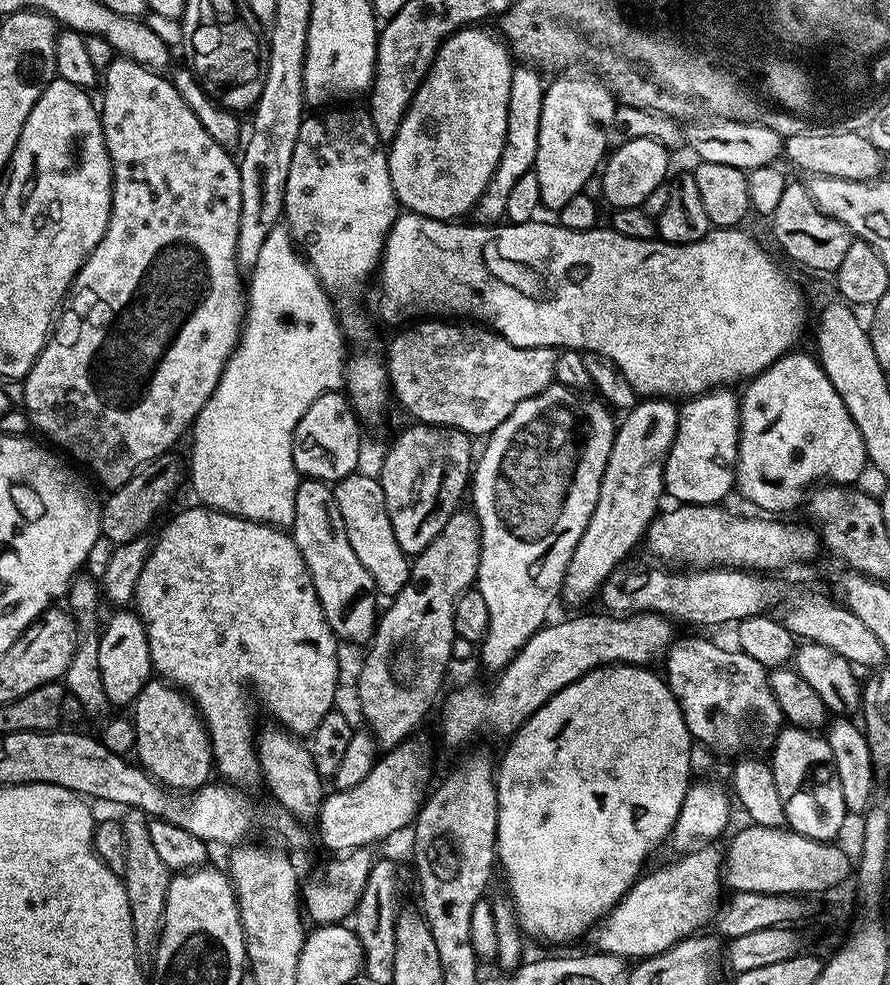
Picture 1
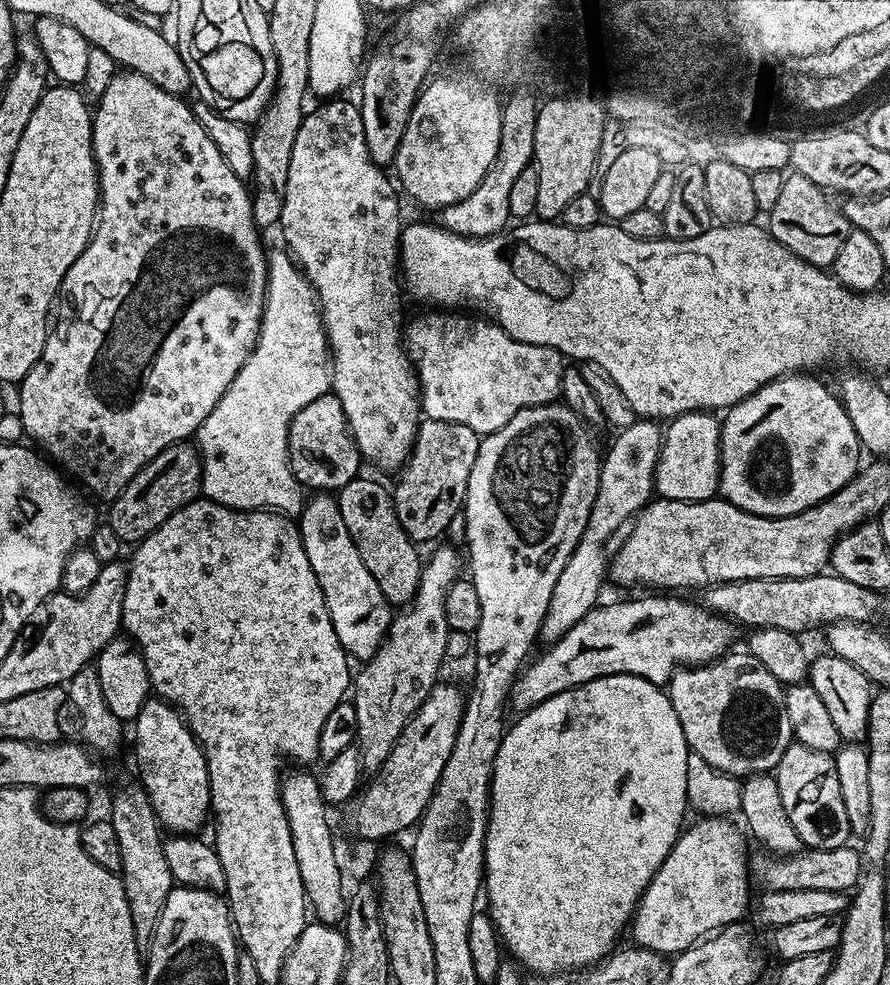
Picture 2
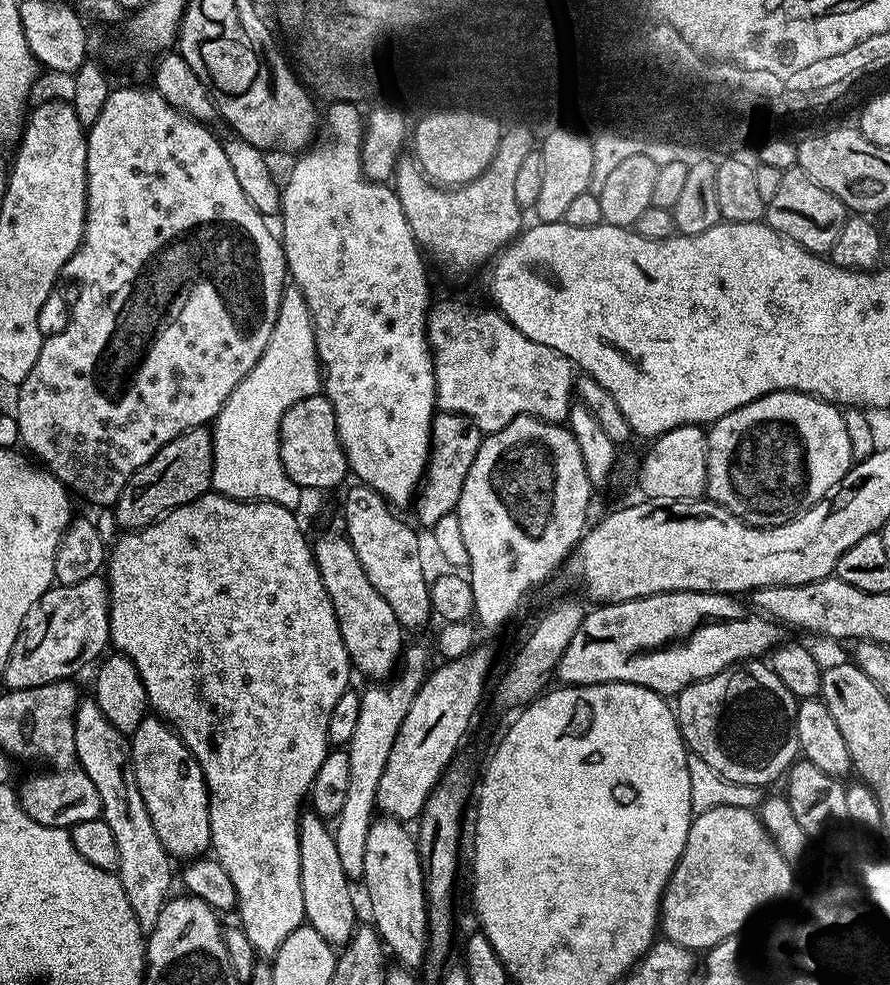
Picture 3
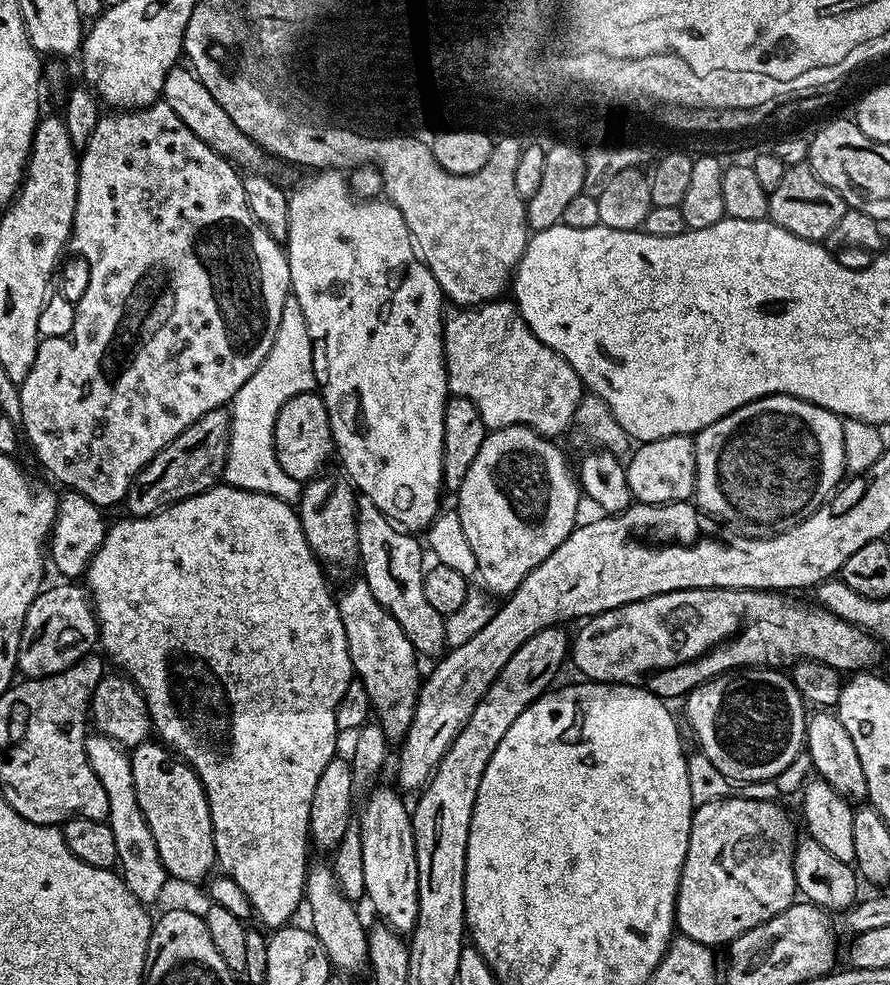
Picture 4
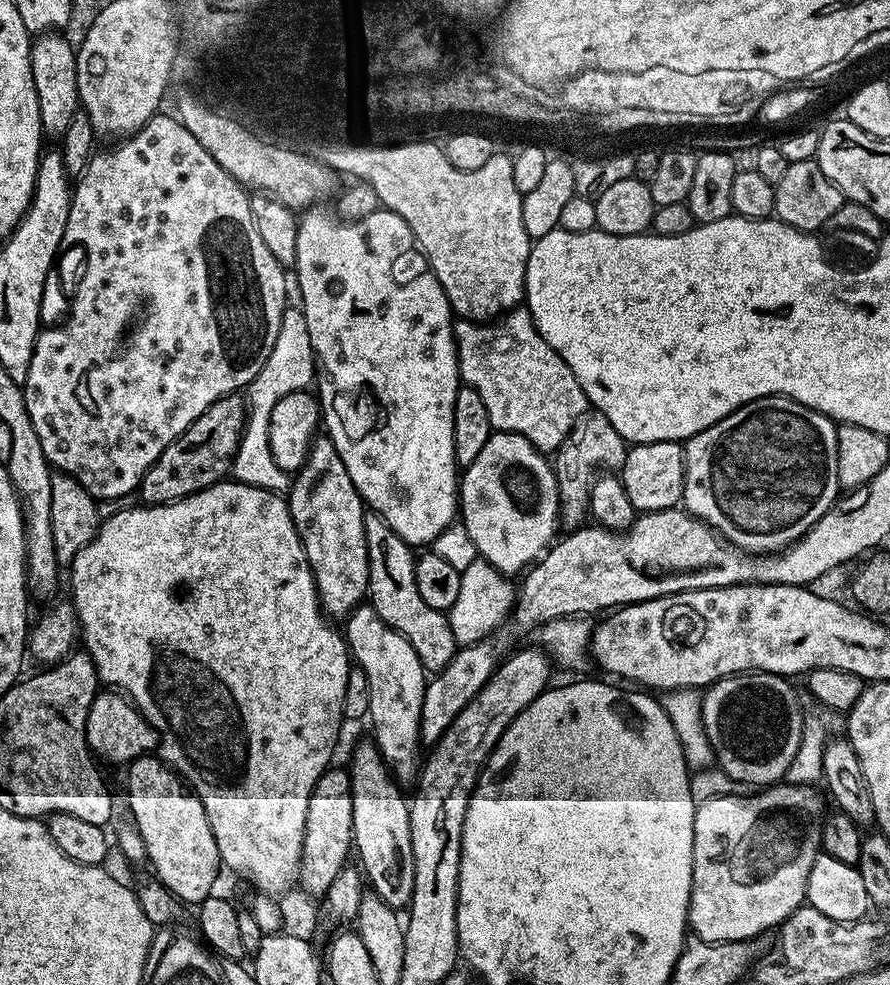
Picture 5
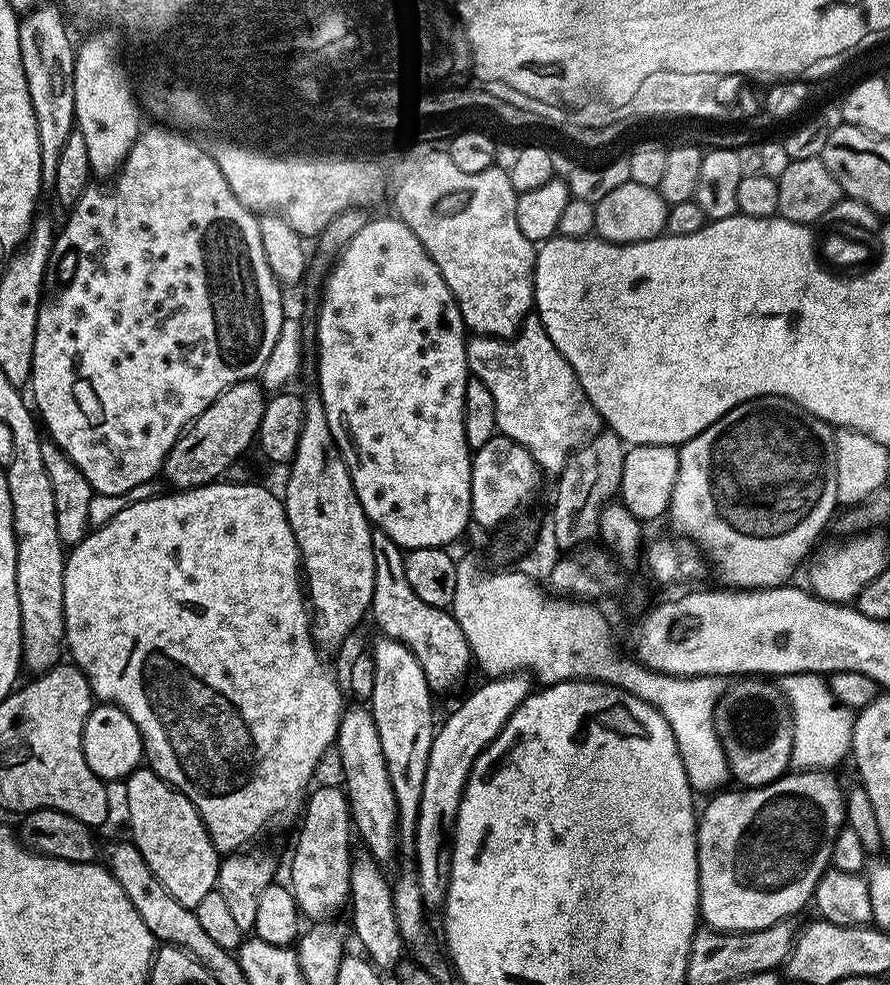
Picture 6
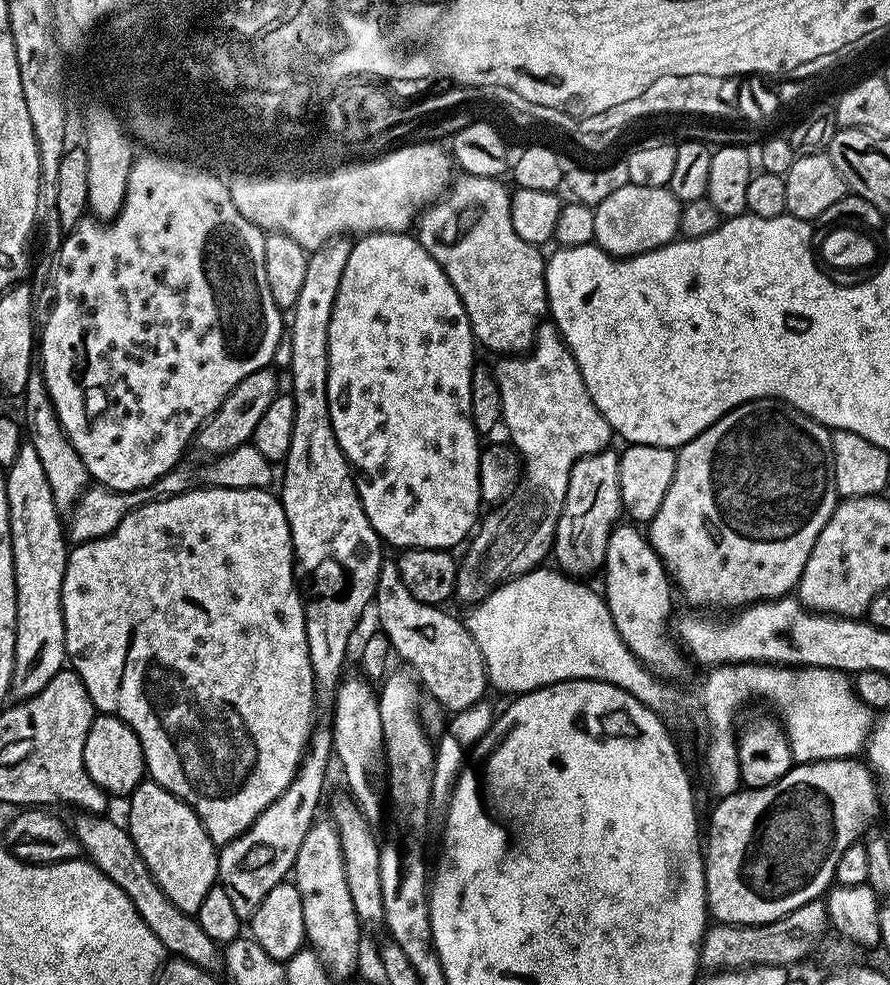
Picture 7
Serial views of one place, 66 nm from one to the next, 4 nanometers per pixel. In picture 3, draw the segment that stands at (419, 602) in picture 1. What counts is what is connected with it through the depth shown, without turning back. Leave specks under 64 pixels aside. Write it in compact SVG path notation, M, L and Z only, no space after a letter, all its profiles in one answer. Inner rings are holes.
M408 646L402 653L398 671L391 679L373 683L373 688L360 692L358 727L354 729L354 738L350 738L346 745L350 758L350 783L346 789L346 803L334 820L338 859L342 862L342 870L346 870L349 881L359 881L364 875L366 834L374 819L378 782L382 782L382 770L386 770L386 758L390 758L390 746L394 746L398 726L402 726L402 718L406 718L406 710L410 710L410 702L414 702L414 694L418 694L429 671L427 650Z

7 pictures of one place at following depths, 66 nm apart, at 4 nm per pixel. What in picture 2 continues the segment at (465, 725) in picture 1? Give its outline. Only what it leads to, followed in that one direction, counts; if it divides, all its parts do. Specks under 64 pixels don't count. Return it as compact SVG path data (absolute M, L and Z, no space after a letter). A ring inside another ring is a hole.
M672 594L644 595L648 596L642 597L641 600L620 600L617 604L601 603L591 608L586 618L570 626L570 630L562 634L562 638L549 643L545 647L548 649L536 661L533 659L516 677L515 684L511 687L511 707L513 704L518 710L517 713L523 714L528 709L546 702L546 698L564 692L567 688L576 688L579 684L596 680L600 676L614 674L641 676L652 684L664 686L681 666L711 664L733 647L732 639L735 638L737 629L727 616L720 616L700 602L691 604L688 600L675 600L672 597L675 595Z

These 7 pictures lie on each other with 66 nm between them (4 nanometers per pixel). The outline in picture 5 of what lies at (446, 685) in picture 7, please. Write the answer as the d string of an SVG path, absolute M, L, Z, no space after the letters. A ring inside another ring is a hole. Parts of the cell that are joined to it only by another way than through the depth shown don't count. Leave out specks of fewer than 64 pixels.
M375 514L364 517L366 530L366 550L368 551L368 594L372 609L398 634L402 634L414 646L422 666L429 673L435 674L443 670L455 658L458 649L454 634L450 630L450 622L445 613L434 610L422 602L422 594L418 594L418 586L414 582L416 556L413 549L384 519Z

